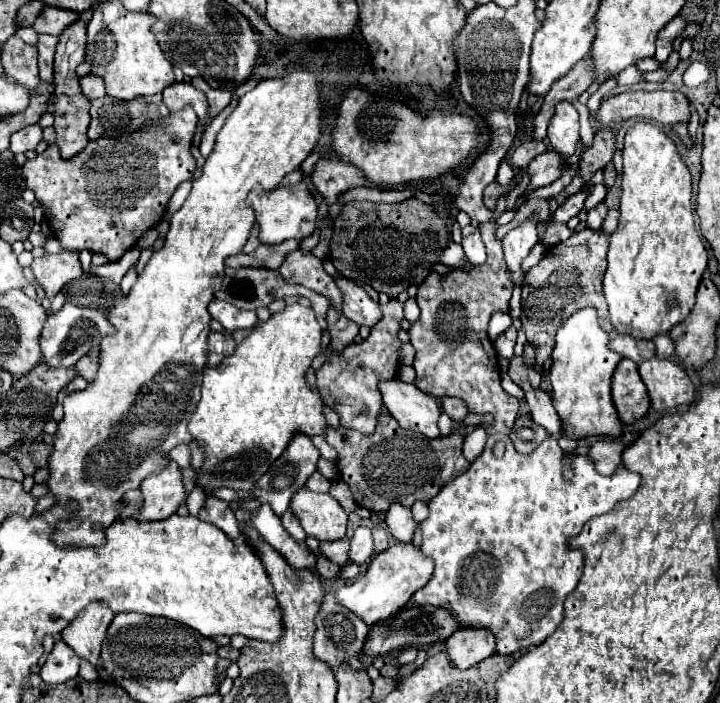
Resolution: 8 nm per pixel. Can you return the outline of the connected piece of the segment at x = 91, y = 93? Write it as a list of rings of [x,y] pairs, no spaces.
[[[86,74],[84,78],[80,78],[80,88],[82,88],[82,94],[84,94],[88,100],[96,100],[96,98],[106,96],[104,82],[102,82],[102,78],[98,78],[98,76]]]

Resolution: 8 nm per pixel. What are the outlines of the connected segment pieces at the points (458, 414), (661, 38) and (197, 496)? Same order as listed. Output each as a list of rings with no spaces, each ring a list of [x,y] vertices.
[[[444,396],[444,398],[440,400],[440,406],[442,406],[442,410],[444,410],[452,420],[456,420],[456,422],[460,422],[460,420],[468,414],[466,404],[464,404],[462,400],[458,400],[458,398],[448,398],[448,396]]]
[[[676,16],[674,20],[670,20],[670,22],[668,22],[660,32],[658,32],[654,60],[658,60],[660,64],[666,62],[668,54],[672,52],[672,42],[674,42],[674,38],[676,38],[684,28],[686,28],[686,22],[684,22],[680,16]]]
[[[196,486],[187,498],[187,508],[190,515],[198,517],[206,500],[206,495],[200,486]]]

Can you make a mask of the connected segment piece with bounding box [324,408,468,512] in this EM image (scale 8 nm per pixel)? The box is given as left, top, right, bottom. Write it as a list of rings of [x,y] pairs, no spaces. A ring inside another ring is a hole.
[[[386,408],[378,416],[374,434],[364,436],[358,430],[328,426],[324,430],[324,438],[338,452],[336,470],[340,480],[348,484],[356,504],[372,512],[386,512],[394,502],[400,502],[406,508],[412,508],[416,500],[430,502],[444,486],[444,480],[440,478],[440,470],[446,458],[450,456],[458,458],[454,470],[456,476],[468,468],[468,462],[462,456],[464,438],[460,434],[428,440],[424,434],[402,430]]]

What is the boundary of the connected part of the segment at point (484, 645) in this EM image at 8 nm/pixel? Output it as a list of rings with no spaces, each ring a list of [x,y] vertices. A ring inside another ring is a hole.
[[[458,628],[444,640],[444,652],[458,670],[468,670],[494,654],[494,638],[488,630]]]

